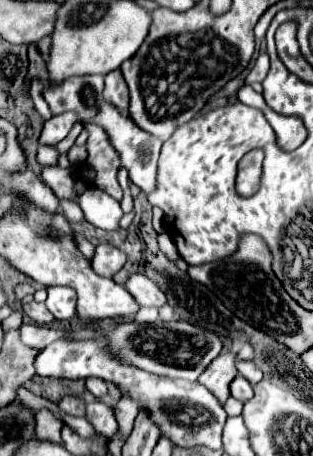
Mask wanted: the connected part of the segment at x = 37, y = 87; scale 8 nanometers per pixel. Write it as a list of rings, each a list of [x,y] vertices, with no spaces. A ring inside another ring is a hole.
[[[33,78],[30,85],[30,95],[33,99],[33,103],[37,105],[39,113],[43,115],[43,119],[51,119],[51,111],[49,111],[49,107],[47,107],[47,103],[45,103],[45,99],[43,99],[43,87],[44,83],[40,79]]]

